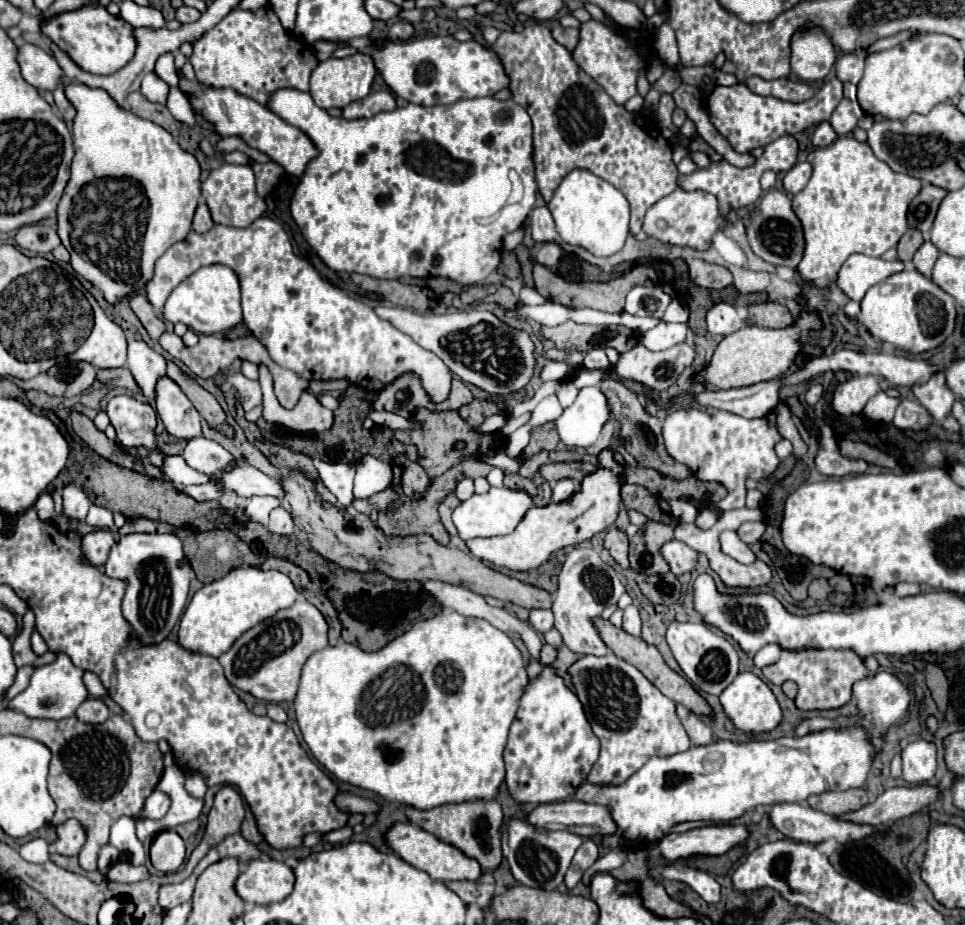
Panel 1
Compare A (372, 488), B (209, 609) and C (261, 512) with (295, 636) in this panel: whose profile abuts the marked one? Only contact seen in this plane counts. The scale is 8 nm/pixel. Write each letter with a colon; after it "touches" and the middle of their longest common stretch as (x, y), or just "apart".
A: apart
B: touches (255, 625)
C: apart

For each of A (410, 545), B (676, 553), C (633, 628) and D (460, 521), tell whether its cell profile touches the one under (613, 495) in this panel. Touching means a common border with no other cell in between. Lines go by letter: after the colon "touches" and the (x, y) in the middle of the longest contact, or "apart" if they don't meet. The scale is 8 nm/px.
A: touches (490, 564)
B: apart
C: apart
D: touches (504, 534)

